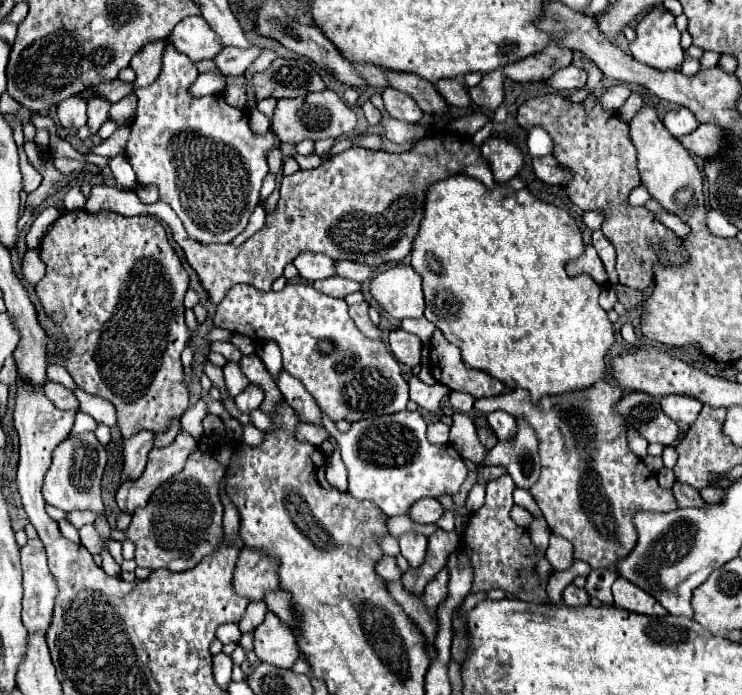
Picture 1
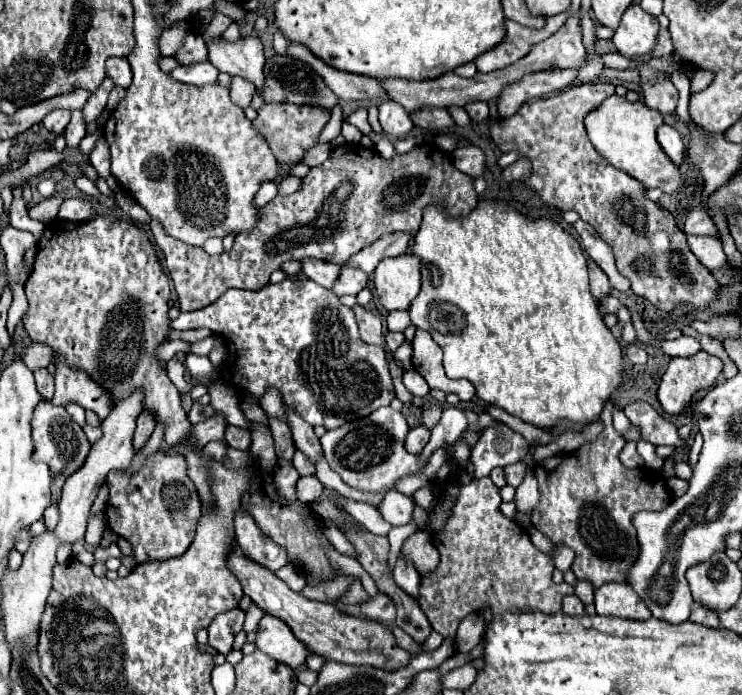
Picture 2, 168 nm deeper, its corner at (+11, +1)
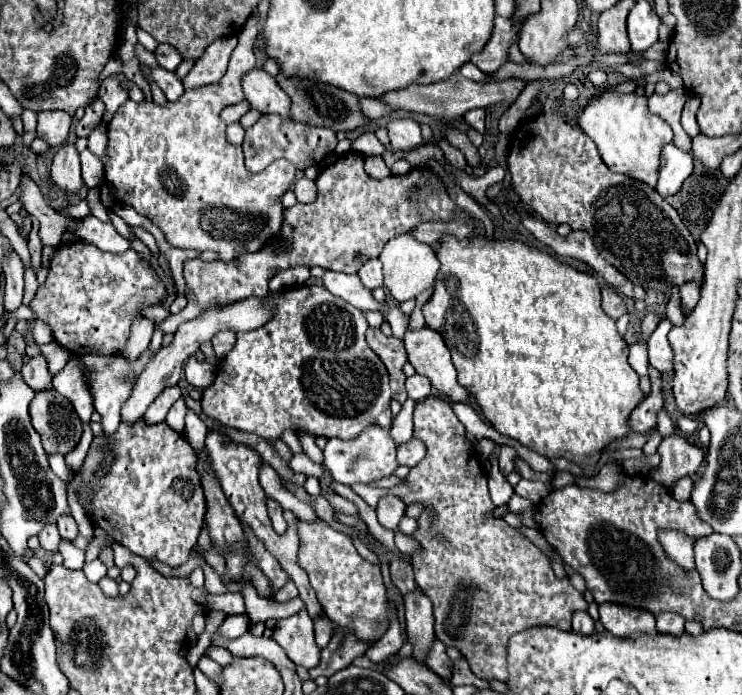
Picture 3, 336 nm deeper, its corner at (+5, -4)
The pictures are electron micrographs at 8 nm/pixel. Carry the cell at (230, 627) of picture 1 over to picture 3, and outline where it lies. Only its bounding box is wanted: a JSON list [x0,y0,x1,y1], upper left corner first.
[218,615,248,639]

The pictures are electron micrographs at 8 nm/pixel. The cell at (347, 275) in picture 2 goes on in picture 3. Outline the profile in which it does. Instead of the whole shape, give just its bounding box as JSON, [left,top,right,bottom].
[358,259,384,289]

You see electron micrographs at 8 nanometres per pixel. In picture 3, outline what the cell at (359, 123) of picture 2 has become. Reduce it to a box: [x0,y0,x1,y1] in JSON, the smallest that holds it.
[352,131,384,155]

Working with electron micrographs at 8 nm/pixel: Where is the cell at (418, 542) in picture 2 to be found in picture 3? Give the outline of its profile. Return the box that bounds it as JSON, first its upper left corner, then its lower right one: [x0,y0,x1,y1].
[394,531,418,555]

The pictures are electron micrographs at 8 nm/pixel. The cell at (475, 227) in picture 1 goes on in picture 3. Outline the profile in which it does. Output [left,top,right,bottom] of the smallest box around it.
[424,235,646,477]

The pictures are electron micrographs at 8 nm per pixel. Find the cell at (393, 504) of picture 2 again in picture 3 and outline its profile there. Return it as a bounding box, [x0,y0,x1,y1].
[376,495,406,531]

